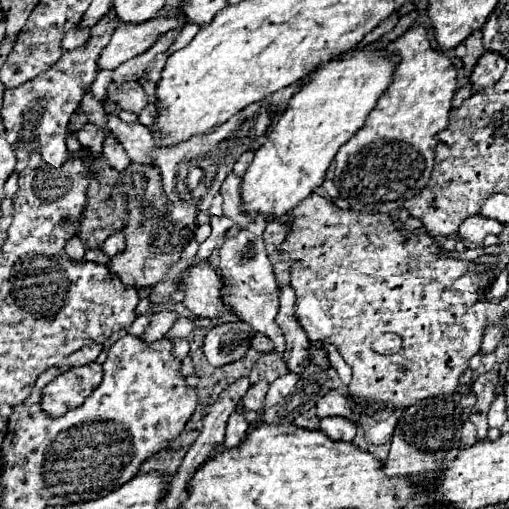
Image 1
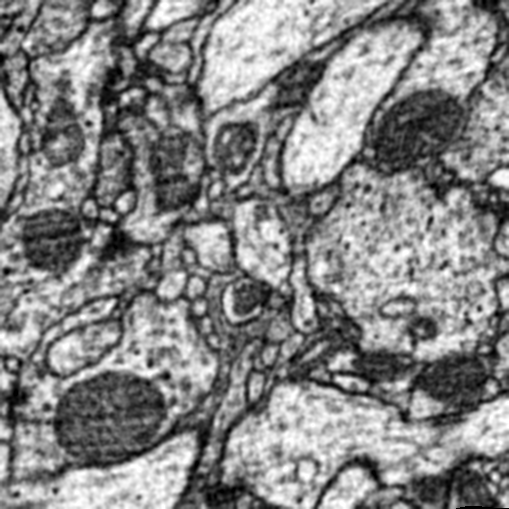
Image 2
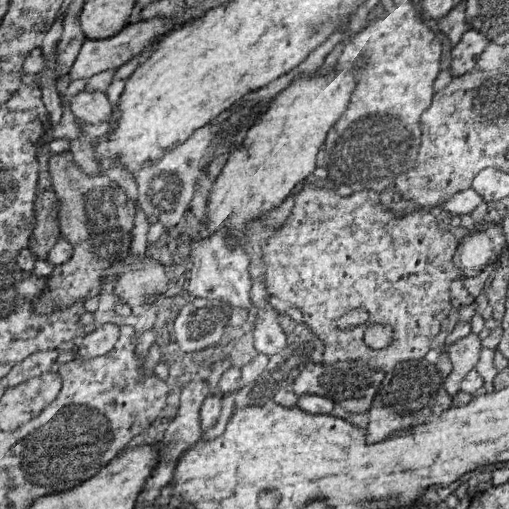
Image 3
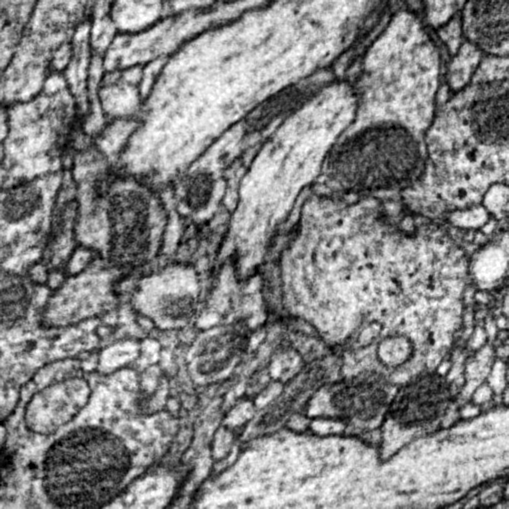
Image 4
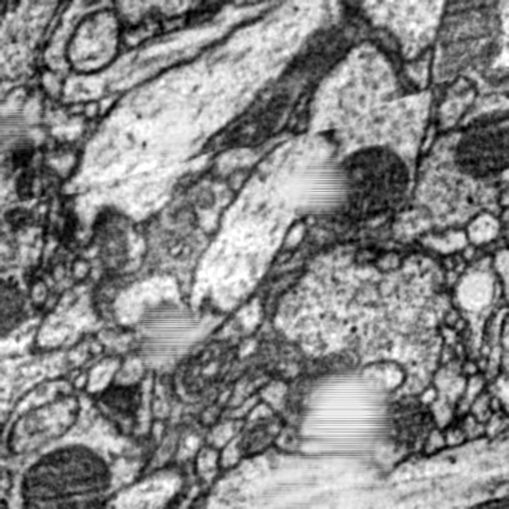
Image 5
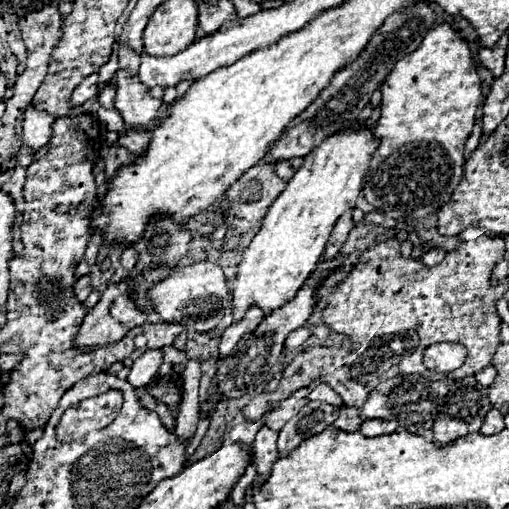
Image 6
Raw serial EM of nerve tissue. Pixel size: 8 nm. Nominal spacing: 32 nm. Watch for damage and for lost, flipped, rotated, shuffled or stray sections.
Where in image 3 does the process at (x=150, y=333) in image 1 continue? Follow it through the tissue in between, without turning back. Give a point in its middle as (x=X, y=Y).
(x=104, y=339)

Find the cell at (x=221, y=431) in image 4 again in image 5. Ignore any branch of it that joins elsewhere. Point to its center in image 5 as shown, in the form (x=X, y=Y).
(x=207, y=464)

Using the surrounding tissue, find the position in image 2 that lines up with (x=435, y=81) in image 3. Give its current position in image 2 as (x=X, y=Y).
(x=490, y=58)

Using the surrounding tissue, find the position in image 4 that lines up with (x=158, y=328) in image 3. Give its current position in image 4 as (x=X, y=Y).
(x=165, y=360)

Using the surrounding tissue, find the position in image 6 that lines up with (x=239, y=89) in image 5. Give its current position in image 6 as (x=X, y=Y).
(x=314, y=74)

